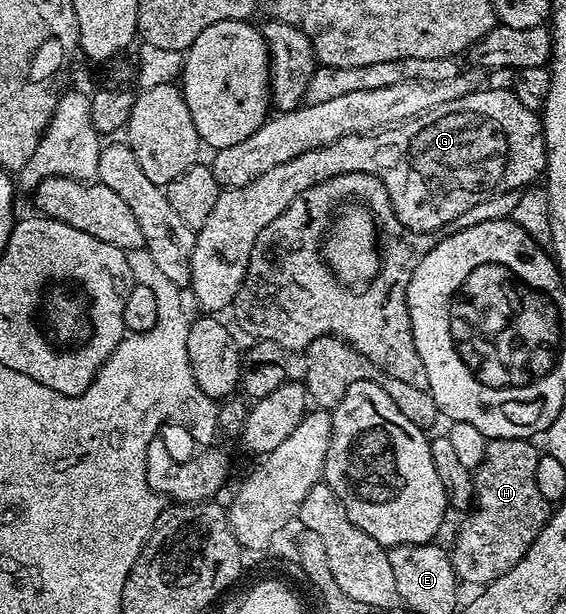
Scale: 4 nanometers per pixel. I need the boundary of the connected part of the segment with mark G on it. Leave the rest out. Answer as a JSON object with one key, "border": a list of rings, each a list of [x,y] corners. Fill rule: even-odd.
{"border":[[[481,89],[472,91],[466,97],[458,97],[458,101],[450,101],[438,105],[434,109],[430,109],[426,113],[422,113],[418,117],[408,120],[406,123],[397,123],[393,126],[383,128],[375,133],[367,135],[347,135],[325,147],[318,149],[310,149],[306,153],[302,153],[298,157],[294,157],[290,161],[282,161],[282,165],[274,165],[274,169],[266,169],[266,173],[262,173],[262,177],[258,177],[254,181],[250,181],[250,185],[245,187],[229,187],[221,190],[218,197],[218,205],[214,205],[213,212],[210,217],[206,217],[206,225],[202,225],[196,231],[196,245],[192,254],[192,278],[190,280],[190,288],[192,287],[192,295],[196,298],[196,303],[201,307],[204,313],[220,313],[223,307],[231,308],[234,300],[239,296],[241,287],[244,286],[244,274],[248,268],[250,261],[250,253],[254,249],[254,241],[258,241],[258,233],[262,233],[262,229],[266,229],[266,225],[270,225],[270,221],[274,221],[274,217],[278,217],[278,213],[282,213],[292,202],[296,200],[299,194],[304,190],[310,189],[316,183],[325,183],[339,175],[349,175],[350,173],[366,173],[367,175],[376,175],[384,183],[384,188],[388,190],[388,196],[393,207],[396,208],[400,223],[409,232],[434,231],[447,222],[453,221],[454,218],[466,213],[466,209],[474,209],[474,205],[479,205],[481,201],[486,201],[495,195],[501,195],[507,191],[520,191],[521,189],[535,184],[536,179],[545,174],[548,165],[548,146],[544,140],[544,124],[541,116],[535,110],[527,108],[516,96],[515,90],[506,91],[490,91]]]}

